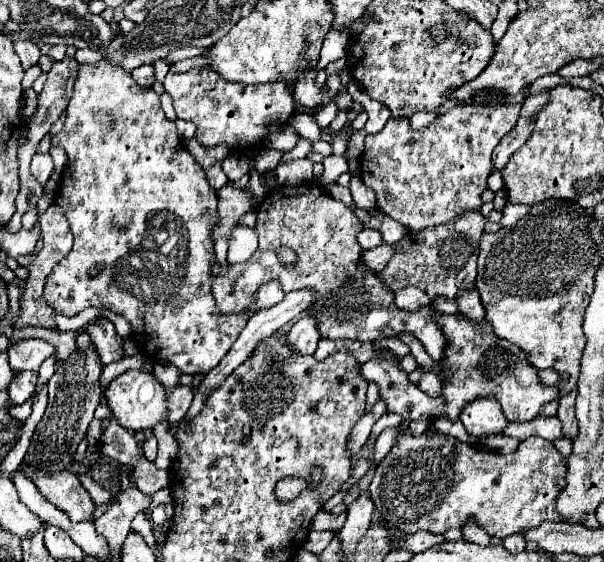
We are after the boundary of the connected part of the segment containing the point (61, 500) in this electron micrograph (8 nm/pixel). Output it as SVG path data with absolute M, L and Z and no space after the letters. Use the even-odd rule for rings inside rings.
M21 464L19 470L27 474L27 478L45 494L45 500L63 510L71 522L87 522L91 520L91 514L95 510L89 494L81 486L79 478L75 472L57 472L57 474L47 474L35 468L29 468L27 464Z

